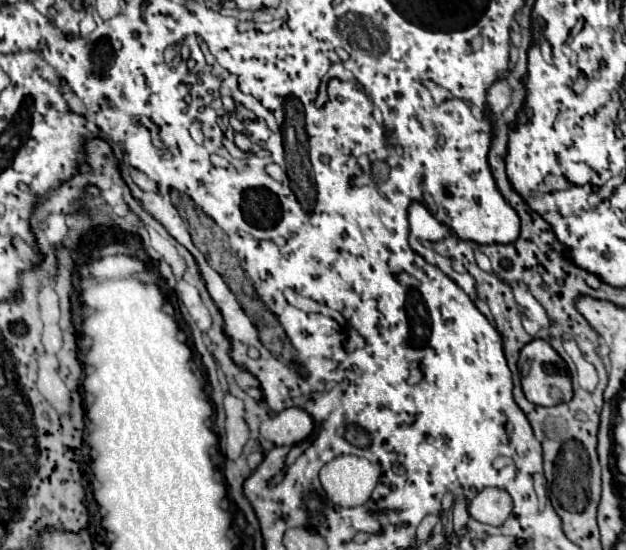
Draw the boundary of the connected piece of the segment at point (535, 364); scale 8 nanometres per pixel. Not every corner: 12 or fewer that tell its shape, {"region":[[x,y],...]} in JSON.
{"region":[[547,341],[521,351],[523,393],[531,403],[555,405],[573,397],[567,363]]}

